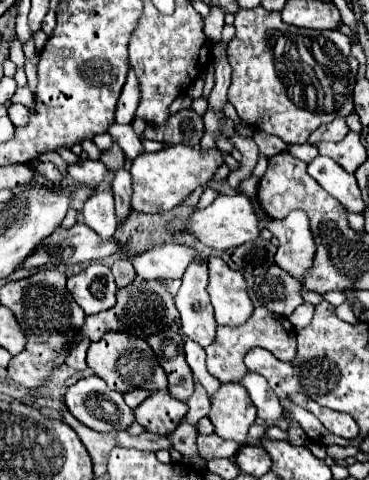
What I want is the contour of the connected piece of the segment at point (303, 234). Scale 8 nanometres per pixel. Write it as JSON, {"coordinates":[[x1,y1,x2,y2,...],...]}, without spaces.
{"coordinates":[[293,210,283,220,269,220,265,222,265,228,269,228,279,238,279,248,275,254,277,266,301,282,301,296,307,304,321,304,325,298,323,294,311,292,303,286,305,274,313,266,313,258,317,252,317,244,311,232,311,224,305,210]]}

